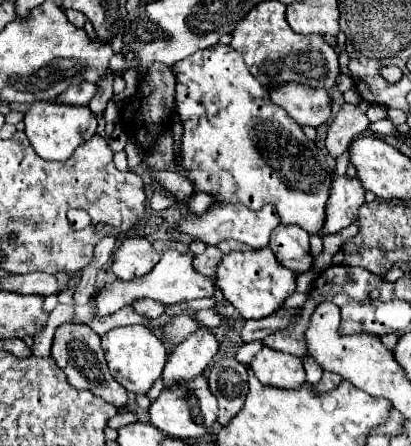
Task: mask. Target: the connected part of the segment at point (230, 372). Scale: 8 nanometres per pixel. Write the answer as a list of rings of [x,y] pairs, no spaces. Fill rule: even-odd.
[[[233,357],[229,359],[217,359],[209,367],[209,389],[219,401],[219,415],[217,421],[225,425],[237,409],[241,409],[241,403],[245,403],[245,393],[247,393],[247,367],[235,361]]]

